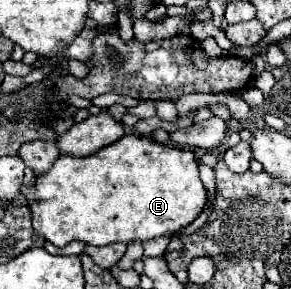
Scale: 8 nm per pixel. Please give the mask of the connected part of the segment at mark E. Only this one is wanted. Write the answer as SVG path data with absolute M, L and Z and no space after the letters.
M125 134L115 144L83 158L61 154L55 164L43 172L43 176L35 178L31 188L23 188L23 196L31 208L35 232L59 248L73 240L91 246L105 246L113 242L129 244L131 240L151 240L163 234L173 234L179 228L189 226L207 202L207 190L199 178L195 152L155 142L143 134Z

